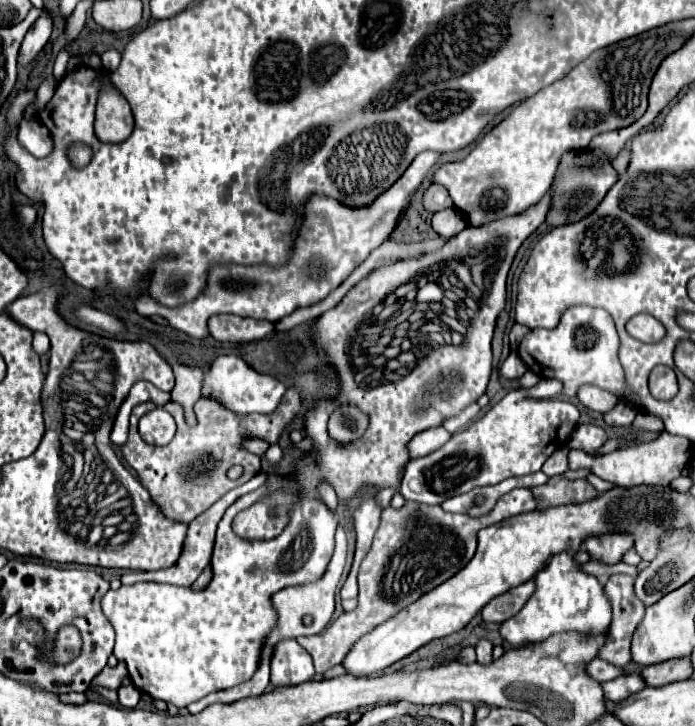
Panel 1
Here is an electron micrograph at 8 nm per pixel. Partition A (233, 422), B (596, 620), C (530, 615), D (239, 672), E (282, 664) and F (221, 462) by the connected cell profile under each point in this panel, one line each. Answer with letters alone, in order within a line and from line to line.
A F
B C
D
E

